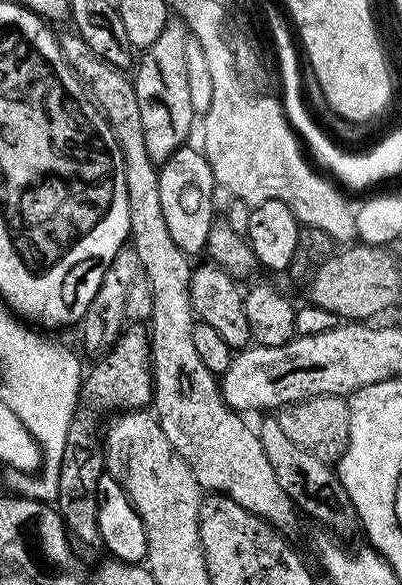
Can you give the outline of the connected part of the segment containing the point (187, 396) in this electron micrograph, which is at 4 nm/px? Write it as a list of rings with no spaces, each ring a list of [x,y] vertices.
[[[64,32],[58,34],[60,52],[64,52],[64,58],[88,87],[88,93],[94,99],[94,105],[101,110],[106,117],[106,122],[112,128],[116,140],[120,144],[120,152],[124,156],[124,184],[128,192],[128,212],[130,213],[130,237],[141,273],[151,286],[152,310],[148,319],[150,332],[150,364],[154,371],[154,396],[152,410],[158,419],[160,428],[164,428],[164,436],[168,436],[168,444],[180,452],[182,459],[189,464],[196,476],[199,486],[203,491],[216,494],[227,494],[236,504],[242,508],[248,508],[269,522],[275,530],[283,535],[293,535],[293,530],[298,526],[299,511],[294,500],[290,499],[280,488],[272,465],[264,452],[264,446],[259,438],[259,431],[245,422],[239,411],[230,409],[230,405],[222,399],[219,379],[200,360],[196,353],[196,343],[193,342],[196,317],[193,304],[190,303],[190,275],[192,271],[191,255],[184,253],[172,240],[168,232],[167,223],[164,220],[163,209],[160,208],[160,193],[158,183],[159,167],[148,156],[148,147],[144,144],[144,124],[140,121],[140,103],[136,101],[136,88],[129,73],[116,69],[108,64],[84,40],[77,32]]]

